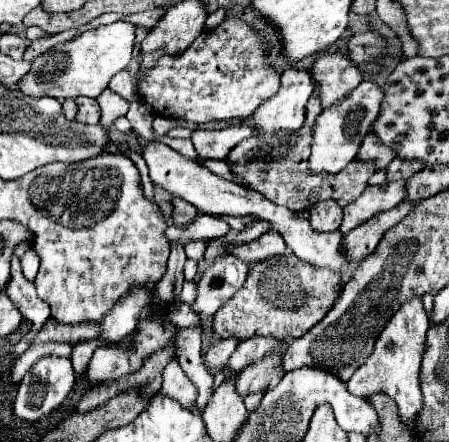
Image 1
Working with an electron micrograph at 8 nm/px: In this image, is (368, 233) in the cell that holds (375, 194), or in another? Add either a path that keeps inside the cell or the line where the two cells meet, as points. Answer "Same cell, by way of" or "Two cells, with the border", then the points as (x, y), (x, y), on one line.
Two cells, with the border (345, 236), (352, 232), (352, 229), (371, 220), (378, 213), (392, 209), (392, 207), (396, 207), (396, 205), (405, 201)

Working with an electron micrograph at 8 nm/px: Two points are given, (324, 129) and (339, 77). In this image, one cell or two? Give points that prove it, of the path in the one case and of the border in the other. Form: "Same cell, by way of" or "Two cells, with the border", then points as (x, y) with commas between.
Two cells, with the border (323, 109), (331, 107), (344, 95), (351, 93), (363, 81)

